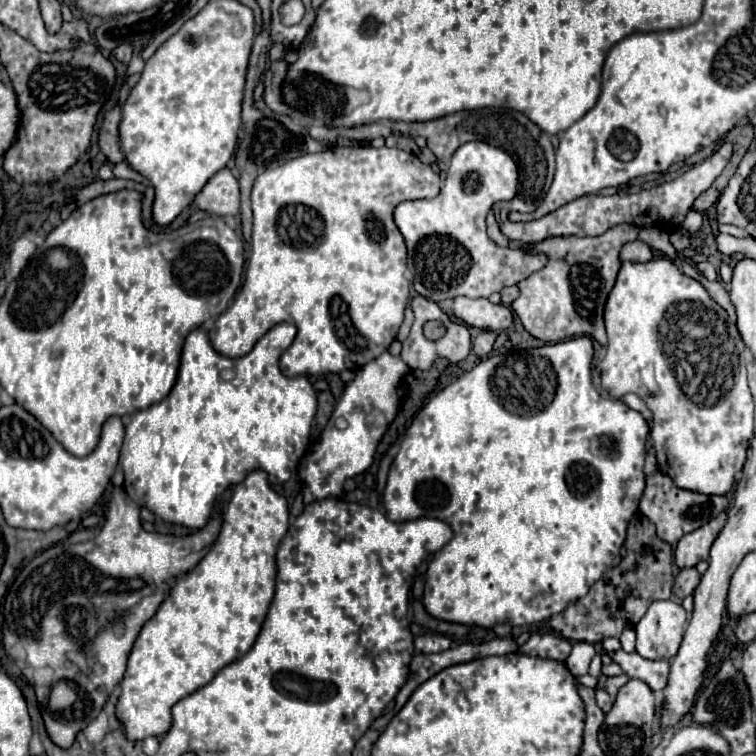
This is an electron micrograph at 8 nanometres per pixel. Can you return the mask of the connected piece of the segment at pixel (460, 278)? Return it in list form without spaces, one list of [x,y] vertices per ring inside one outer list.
[[[467,142],[457,148],[451,158],[451,166],[445,178],[445,186],[439,196],[431,200],[409,200],[401,202],[395,208],[395,224],[401,230],[407,250],[409,250],[409,268],[413,270],[415,290],[435,302],[451,300],[457,296],[469,298],[489,298],[493,292],[499,292],[505,286],[513,286],[519,280],[527,278],[531,272],[545,266],[545,256],[525,254],[521,248],[495,246],[485,232],[485,216],[497,200],[511,200],[517,192],[517,164],[503,150],[489,146],[485,142]]]

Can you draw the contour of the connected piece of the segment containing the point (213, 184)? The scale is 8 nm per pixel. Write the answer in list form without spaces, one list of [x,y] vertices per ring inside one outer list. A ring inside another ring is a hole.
[[[229,168],[219,170],[193,202],[193,206],[219,216],[235,216],[239,212],[239,204],[239,182]]]

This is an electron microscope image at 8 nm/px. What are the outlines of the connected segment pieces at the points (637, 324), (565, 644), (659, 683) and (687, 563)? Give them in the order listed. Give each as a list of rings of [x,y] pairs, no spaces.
[[[655,258],[651,262],[623,262],[623,266],[619,270],[619,276],[617,276],[617,282],[615,282],[615,286],[613,286],[609,298],[607,298],[603,318],[605,318],[607,336],[609,336],[607,354],[605,354],[605,360],[601,362],[603,388],[607,388],[613,398],[621,398],[627,392],[635,392],[645,400],[647,408],[651,410],[651,414],[655,418],[655,428],[651,428],[651,438],[653,438],[653,444],[655,444],[659,470],[669,474],[679,488],[701,492],[701,494],[727,494],[733,488],[733,474],[735,474],[735,482],[741,474],[741,468],[743,468],[745,458],[747,458],[749,440],[755,434],[753,400],[751,400],[751,392],[749,392],[749,386],[747,386],[747,372],[745,372],[745,360],[741,356],[739,332],[735,330],[735,326],[729,328],[727,312],[707,294],[707,290],[697,280],[685,276],[669,258]]]
[[[533,634],[523,646],[521,646],[523,654],[529,656],[541,656],[541,658],[553,658],[553,660],[561,660],[565,662],[565,658],[571,652],[571,642],[565,638],[555,638],[551,634]]]
[[[617,650],[613,654],[613,662],[617,662],[629,678],[643,680],[653,692],[661,692],[667,684],[669,676],[669,660],[647,660],[641,658],[637,652],[623,652]]]
[[[721,512],[717,518],[713,518],[705,526],[701,526],[701,528],[685,534],[679,540],[677,548],[675,548],[675,564],[679,568],[691,568],[697,562],[707,560],[709,548],[711,548],[713,540],[717,538],[717,534],[721,532],[725,520],[727,520],[727,514]]]

